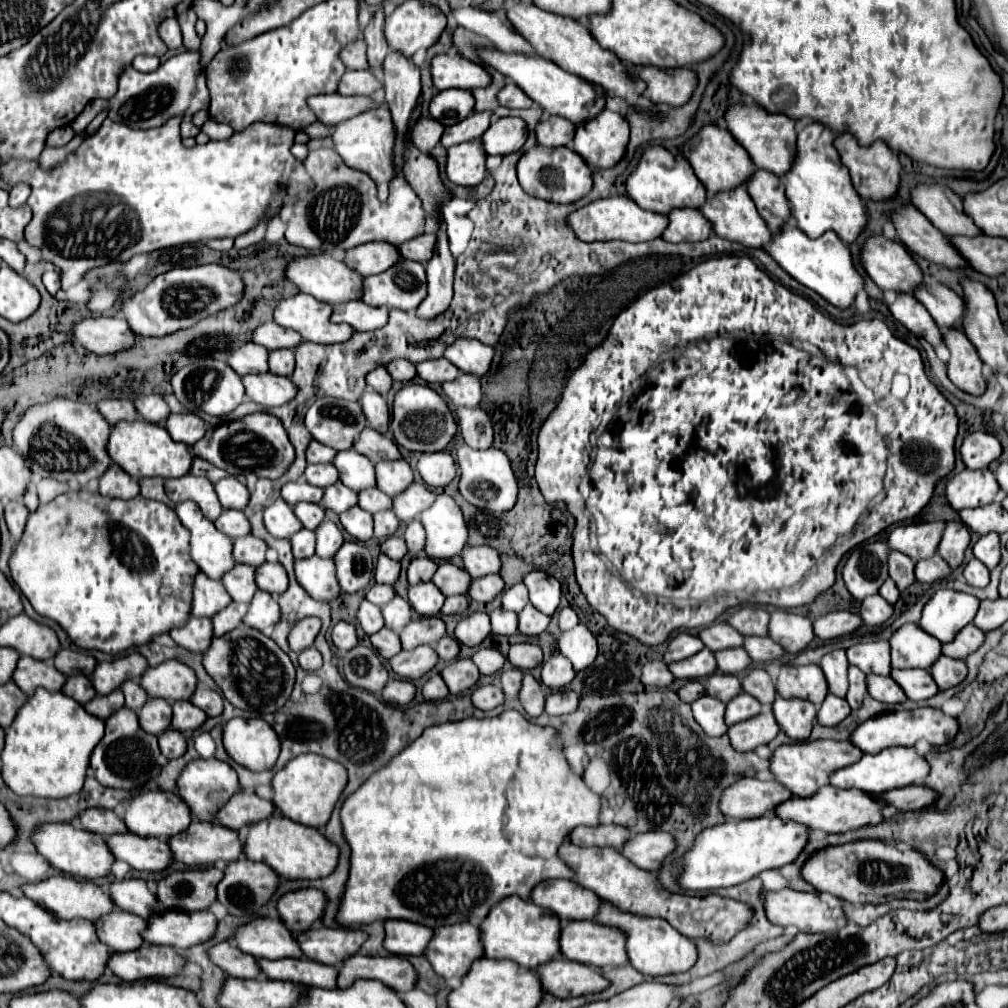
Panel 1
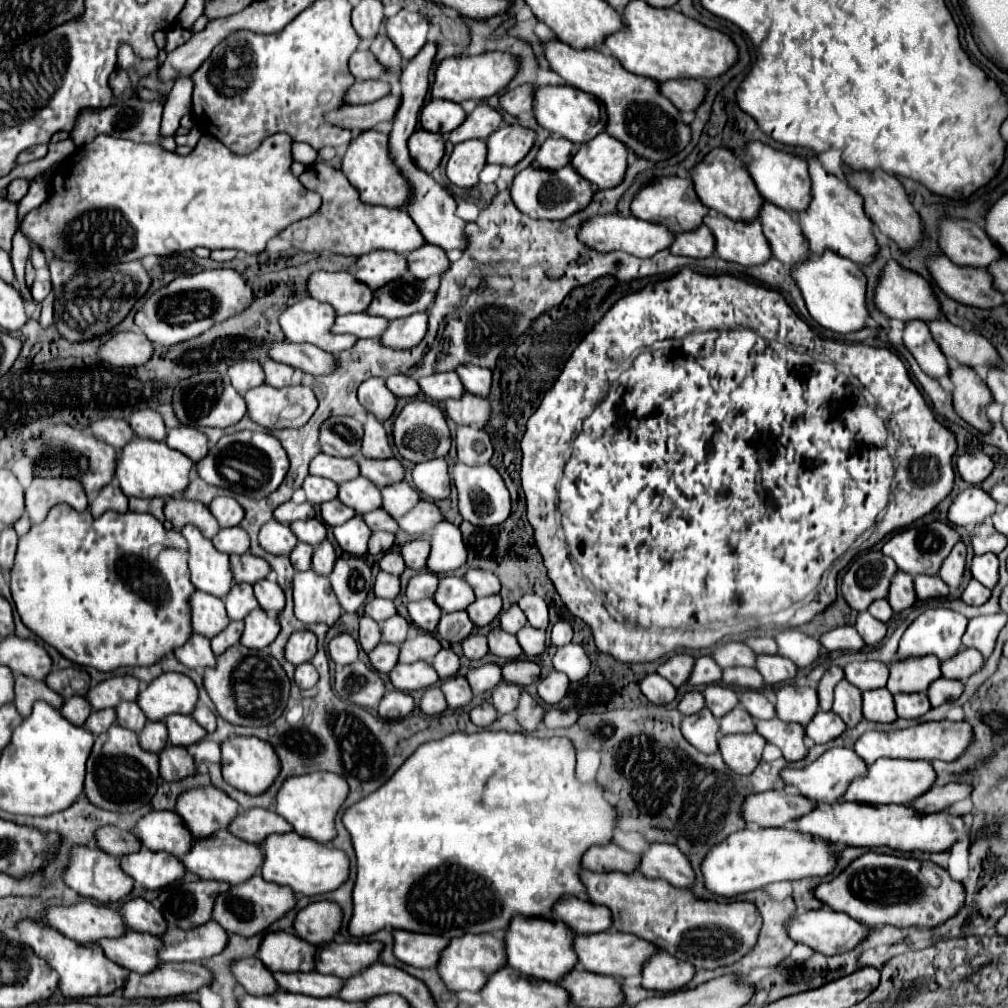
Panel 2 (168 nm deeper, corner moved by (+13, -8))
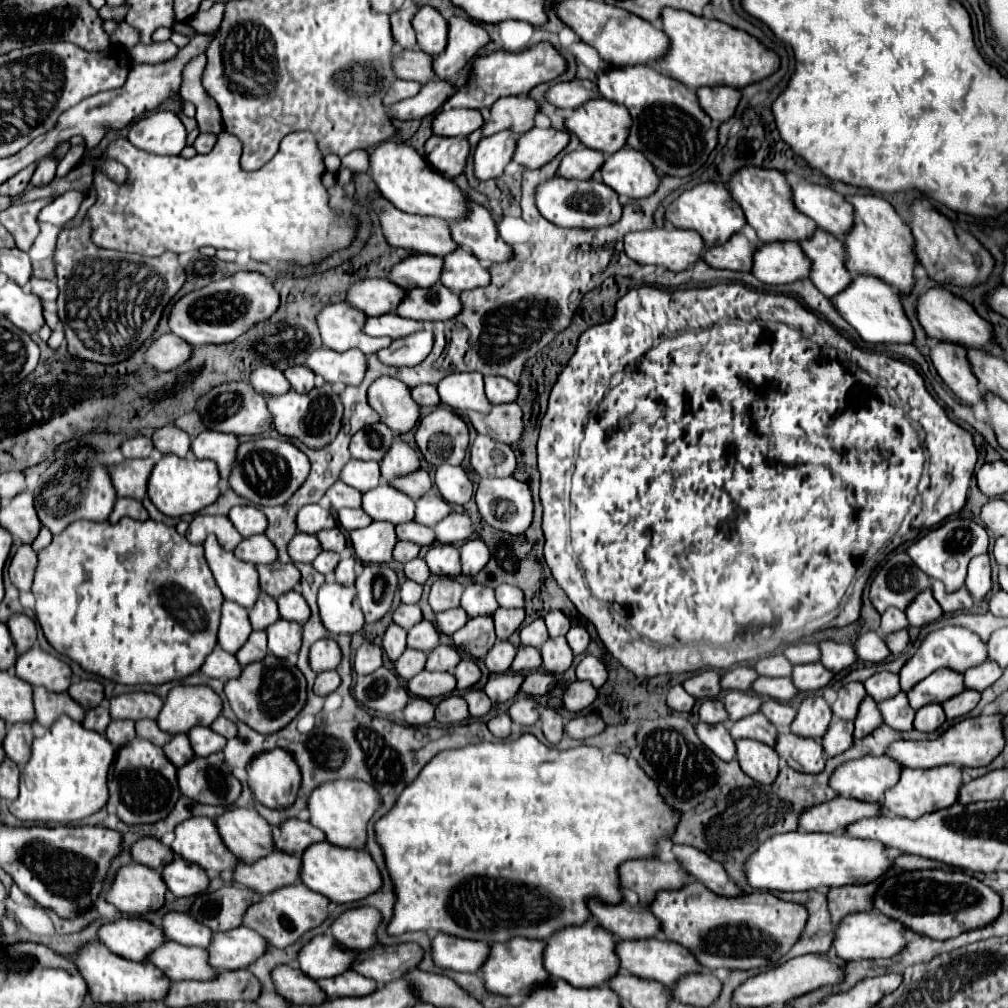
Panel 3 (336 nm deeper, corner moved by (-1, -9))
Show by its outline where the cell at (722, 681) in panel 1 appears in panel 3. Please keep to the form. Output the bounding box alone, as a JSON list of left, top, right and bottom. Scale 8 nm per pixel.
[723,690,761,720]

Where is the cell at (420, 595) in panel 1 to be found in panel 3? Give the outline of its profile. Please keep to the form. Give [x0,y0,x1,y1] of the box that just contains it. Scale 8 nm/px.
[437,608,467,636]

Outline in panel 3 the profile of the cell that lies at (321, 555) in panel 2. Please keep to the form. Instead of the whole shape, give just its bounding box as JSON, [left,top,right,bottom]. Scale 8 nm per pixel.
[335,554,357,586]

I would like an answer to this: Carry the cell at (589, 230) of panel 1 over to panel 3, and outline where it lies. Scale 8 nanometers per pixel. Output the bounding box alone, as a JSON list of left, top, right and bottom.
[625,228,705,270]

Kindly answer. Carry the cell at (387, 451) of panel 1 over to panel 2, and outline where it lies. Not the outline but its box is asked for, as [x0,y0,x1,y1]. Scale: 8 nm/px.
[359,457,405,489]

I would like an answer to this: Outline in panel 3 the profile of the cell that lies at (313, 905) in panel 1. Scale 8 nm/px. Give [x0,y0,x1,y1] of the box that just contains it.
[329,906,381,950]

